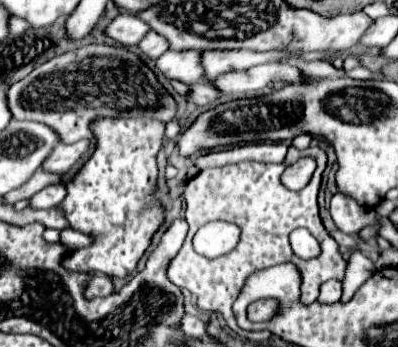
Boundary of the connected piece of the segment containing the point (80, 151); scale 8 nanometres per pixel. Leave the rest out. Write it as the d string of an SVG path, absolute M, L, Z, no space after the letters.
M88 139L70 143L70 145L60 143L58 149L54 149L54 153L46 159L46 165L42 165L42 167L52 173L66 173L78 159L82 159L88 153L90 145L92 145L92 141L88 141Z

